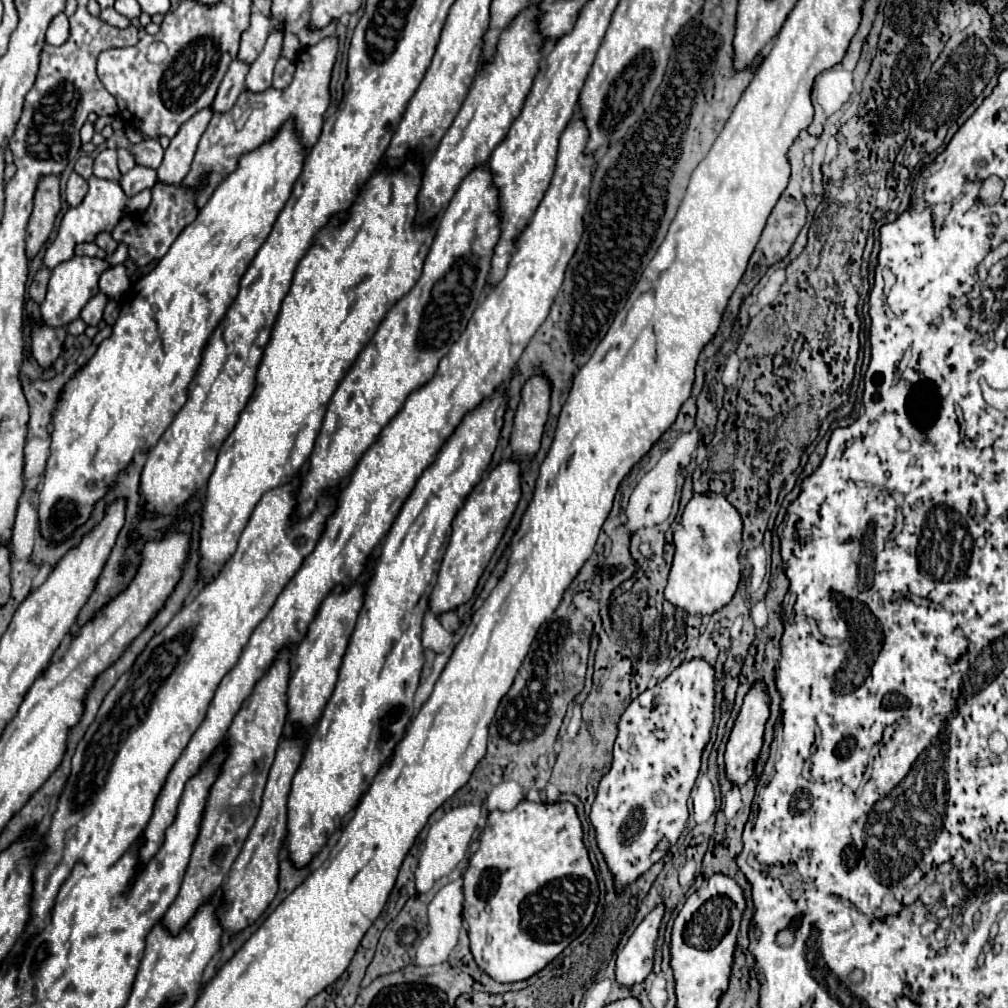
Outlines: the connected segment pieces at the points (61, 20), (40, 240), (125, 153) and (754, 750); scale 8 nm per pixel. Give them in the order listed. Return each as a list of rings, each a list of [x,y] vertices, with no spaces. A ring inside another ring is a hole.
[[[64,13],[56,15],[46,31],[46,43],[50,45],[62,45],[66,43],[66,39],[70,37],[70,23],[68,23],[68,17]]]
[[[46,175],[38,183],[38,191],[34,195],[34,211],[26,229],[26,257],[28,259],[34,259],[40,247],[48,241],[48,235],[52,233],[58,211],[60,211],[58,177]]]
[[[118,149],[118,167],[122,173],[128,173],[136,165],[134,155],[130,155],[128,149]]]
[[[756,681],[752,685],[752,689],[746,693],[744,697],[744,705],[742,705],[742,711],[734,723],[734,729],[730,733],[730,739],[726,743],[726,757],[728,757],[728,763],[736,769],[726,769],[728,773],[728,779],[734,783],[734,785],[742,785],[746,783],[752,773],[754,773],[754,763],[762,751],[762,743],[764,743],[764,727],[766,727],[766,721],[770,717],[770,695],[768,695],[768,687],[766,683],[762,681]]]

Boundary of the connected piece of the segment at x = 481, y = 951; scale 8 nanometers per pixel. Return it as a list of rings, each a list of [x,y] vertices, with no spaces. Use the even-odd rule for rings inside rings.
[[[520,801],[516,809],[512,811],[492,811],[488,815],[486,827],[480,837],[480,849],[470,857],[470,869],[464,875],[464,911],[462,917],[468,923],[468,935],[470,935],[470,949],[472,955],[478,963],[478,967],[488,973],[492,979],[498,983],[512,983],[512,981],[524,981],[538,971],[542,971],[552,959],[556,959],[572,941],[572,937],[580,935],[586,931],[586,927],[592,923],[596,905],[598,905],[600,889],[598,889],[598,879],[594,873],[594,867],[588,857],[588,849],[584,845],[584,829],[578,819],[576,807],[572,803],[534,803],[534,801]]]

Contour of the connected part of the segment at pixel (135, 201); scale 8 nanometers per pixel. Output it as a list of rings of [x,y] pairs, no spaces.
[[[90,177],[88,179],[88,195],[84,197],[84,201],[78,205],[78,207],[70,207],[66,211],[66,215],[62,217],[62,225],[58,229],[58,237],[56,241],[46,249],[46,255],[44,255],[44,265],[54,269],[58,263],[62,261],[68,261],[74,257],[74,247],[82,241],[92,241],[94,235],[98,235],[100,231],[112,231],[116,227],[116,223],[120,221],[122,217],[122,209],[128,209],[132,213],[142,213],[148,205],[150,205],[150,197],[152,193],[150,191],[142,191],[140,195],[136,197],[126,197],[122,187],[116,183],[116,181],[106,181],[106,179],[98,179],[98,177]]]

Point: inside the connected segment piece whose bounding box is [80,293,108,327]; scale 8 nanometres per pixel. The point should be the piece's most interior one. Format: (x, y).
(92, 313)

